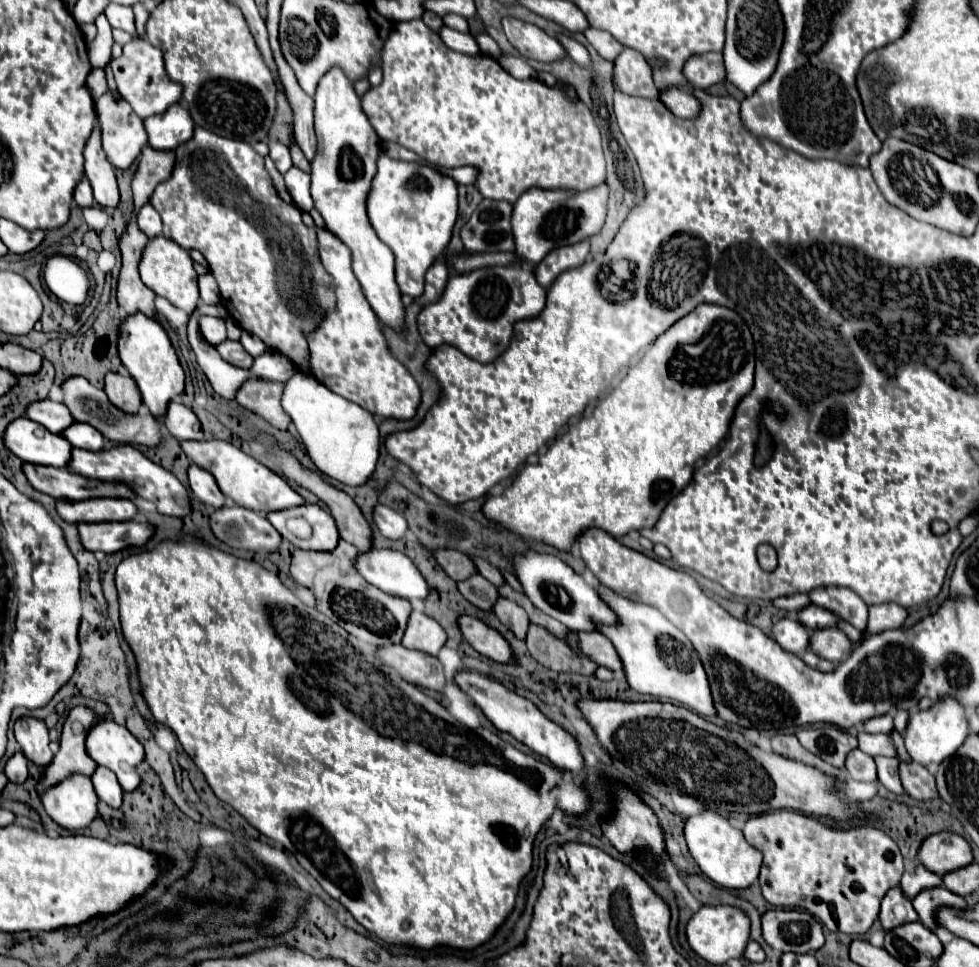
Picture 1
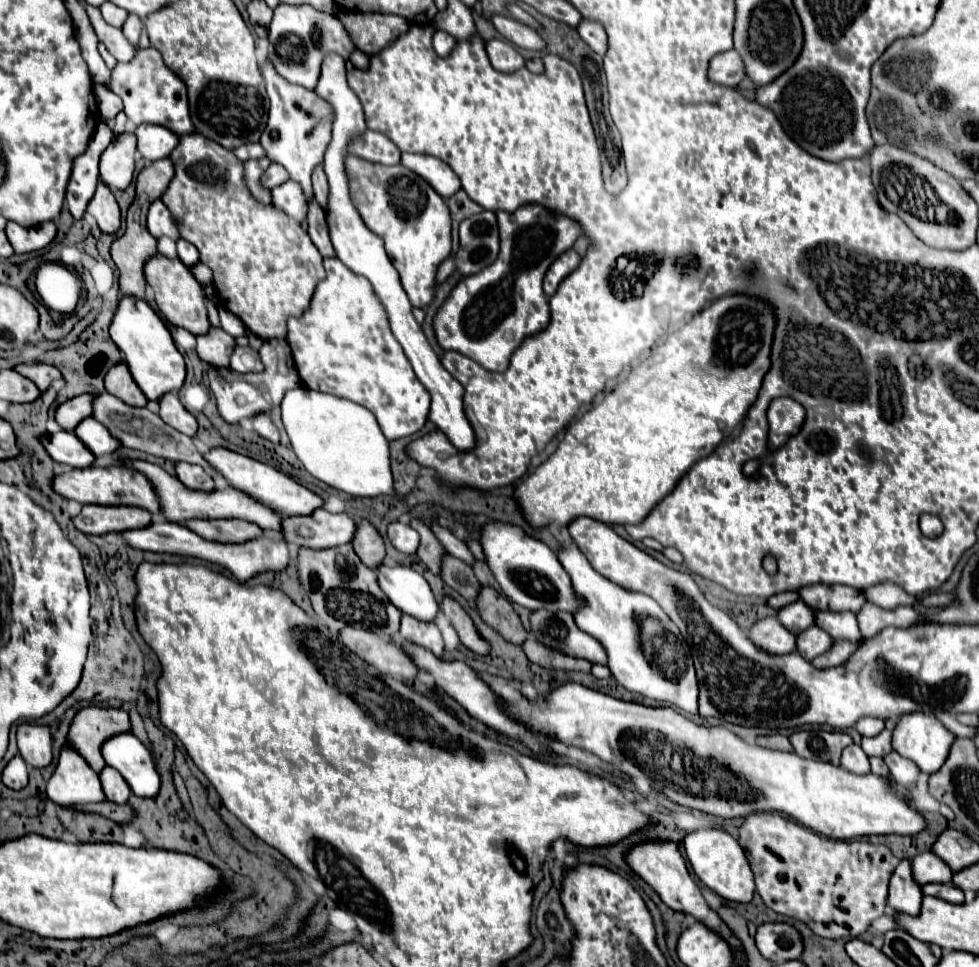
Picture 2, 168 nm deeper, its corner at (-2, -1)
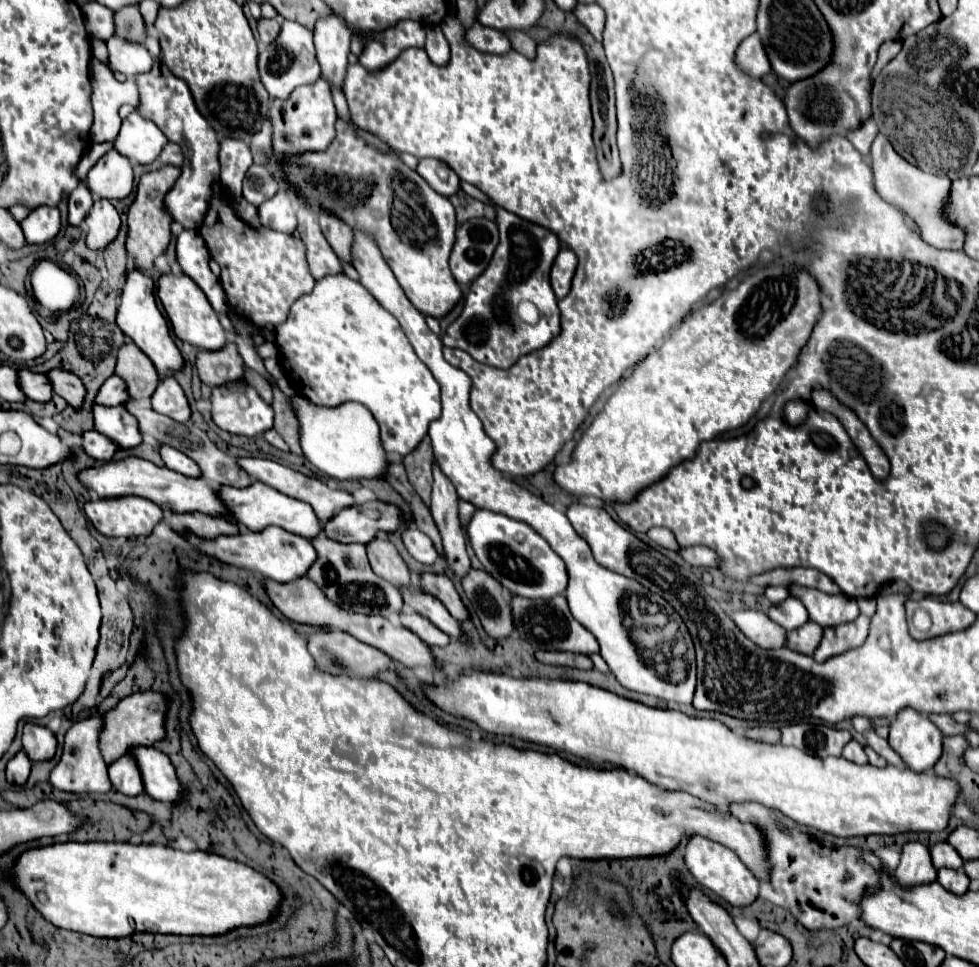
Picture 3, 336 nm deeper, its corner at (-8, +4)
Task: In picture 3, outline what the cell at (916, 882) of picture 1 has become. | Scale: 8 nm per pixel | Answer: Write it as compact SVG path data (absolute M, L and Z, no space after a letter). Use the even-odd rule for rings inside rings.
M937 843L935 847L931 847L931 857L933 857L933 865L935 869L941 867L949 867L949 869L963 869L963 859L961 855L957 855L955 847L949 843Z

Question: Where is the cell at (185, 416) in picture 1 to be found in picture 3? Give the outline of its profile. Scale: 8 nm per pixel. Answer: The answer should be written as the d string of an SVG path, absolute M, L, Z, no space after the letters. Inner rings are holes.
M169 375L163 377L155 389L155 393L151 395L151 405L157 413L171 417L173 421L179 423L187 423L191 417L191 409L187 403L187 397L181 389L181 385Z

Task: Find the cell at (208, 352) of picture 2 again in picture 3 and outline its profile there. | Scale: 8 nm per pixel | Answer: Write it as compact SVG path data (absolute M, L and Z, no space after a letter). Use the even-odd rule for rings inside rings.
M227 343L221 353L197 351L195 367L201 383L209 387L219 387L243 377L243 359L237 353L235 343Z

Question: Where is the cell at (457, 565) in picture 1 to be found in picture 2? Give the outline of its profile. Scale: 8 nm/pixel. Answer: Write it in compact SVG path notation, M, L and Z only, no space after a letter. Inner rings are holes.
M409 520L409 524L419 532L421 542L417 548L417 556L423 560L423 564L435 574L441 576L441 564L443 564L443 556L447 554L447 550L443 548L443 544L437 540L437 536L431 532L431 528L427 524L423 524L421 520Z

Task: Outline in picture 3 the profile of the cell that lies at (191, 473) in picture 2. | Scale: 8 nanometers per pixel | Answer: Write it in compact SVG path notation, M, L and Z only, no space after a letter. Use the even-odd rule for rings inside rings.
M159 445L159 455L161 455L167 469L177 471L181 475L189 475L189 477L201 477L197 463L193 459L189 459L187 455L183 455L181 451L177 451L169 445Z

